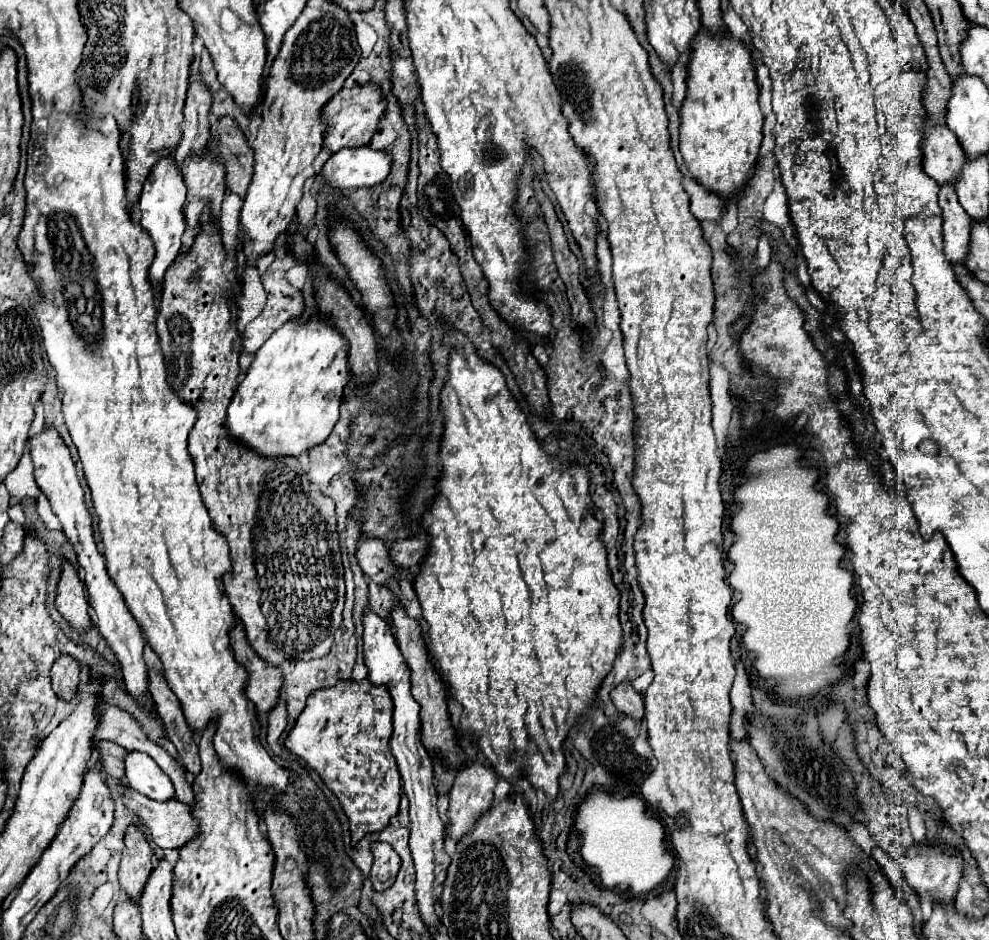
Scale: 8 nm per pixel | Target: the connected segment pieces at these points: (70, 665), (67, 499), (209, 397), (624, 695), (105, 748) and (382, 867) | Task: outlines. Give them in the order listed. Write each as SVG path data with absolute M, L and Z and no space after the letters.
M73 656L57 658L57 662L51 668L51 680L53 692L65 702L71 702L79 686L79 662Z
M55 430L41 432L39 436L31 438L29 444L31 444L33 464L35 464L35 482L37 482L39 490L47 496L47 500L53 508L53 514L59 518L63 532L75 550L77 562L85 574L89 604L95 612L93 616L97 616L97 628L121 664L127 690L137 700L141 700L143 706L153 708L153 700L147 696L147 666L143 660L143 634L141 634L141 628L135 622L133 614L129 614L129 608L125 604L123 594L119 592L115 582L109 578L103 554L97 550L95 536L93 536L93 518L85 506L83 490L81 490L77 474L75 474L75 462L71 458L71 452Z
M205 208L201 214L201 234L191 248L181 252L165 272L161 286L161 306L157 316L157 334L165 354L169 386L183 398L191 400L197 410L197 422L189 432L189 454L197 468L197 484L207 510L217 530L227 538L231 548L231 574L225 574L227 598L243 620L247 638L255 652L267 662L281 666L283 660L301 662L329 654L333 634L341 626L341 612L345 602L345 580L339 550L339 532L333 500L311 490L305 472L297 458L263 458L255 450L229 436L225 418L227 406L237 388L239 354L243 338L237 330L237 290L221 270L227 260L227 250L221 240L221 230Z
M623 680L621 684L617 684L617 686L611 690L611 700L613 700L613 704L617 706L619 712L629 714L629 716L633 716L633 718L637 718L637 720L641 720L643 714L645 714L643 698L641 698L641 694L637 694L637 692L633 690L631 682L625 682L625 680Z
M101 742L99 752L101 752L105 776L123 778L125 776L125 754L127 754L127 750L115 742Z
M373 842L371 844L373 850L373 866L371 866L371 882L373 882L373 890L375 892L383 892L387 888L393 886L397 872L399 872L399 856L395 854L395 850L389 844L383 842Z

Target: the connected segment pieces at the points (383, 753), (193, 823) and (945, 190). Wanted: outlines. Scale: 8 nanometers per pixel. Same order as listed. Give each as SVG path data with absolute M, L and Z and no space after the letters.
M349 680L349 682L337 682L337 686L333 688L317 690L317 694L309 698L295 728L285 738L285 748L301 756L321 776L325 786L337 796L349 820L351 846L357 846L357 842L365 834L383 830L389 824L389 818L397 816L399 812L401 776L389 746L391 734L393 734L393 700L387 686L373 686L369 680L363 682Z
M125 788L125 806L131 814L139 818L139 822L151 832L155 844L159 848L181 848L193 838L199 836L199 822L191 816L191 808L187 804L181 804L179 800L169 800L169 802L153 802L151 798L145 798L143 794L137 794L131 788Z
M941 186L939 206L943 208L943 238L945 238L945 256L951 264L963 264L969 254L969 234L971 218L961 210L957 194L951 186Z

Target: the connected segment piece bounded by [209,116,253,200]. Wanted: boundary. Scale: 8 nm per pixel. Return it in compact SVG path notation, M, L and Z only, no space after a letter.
M229 116L217 120L211 126L211 154L219 156L227 170L227 188L241 196L247 194L249 182L253 178L253 150L247 146L243 132L239 130L237 122Z

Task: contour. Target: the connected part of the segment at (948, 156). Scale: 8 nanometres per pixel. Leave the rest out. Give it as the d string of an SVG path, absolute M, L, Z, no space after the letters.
M925 118L925 144L923 144L923 168L941 186L955 184L961 168L965 164L965 154L957 142L957 136L947 126L933 126Z

